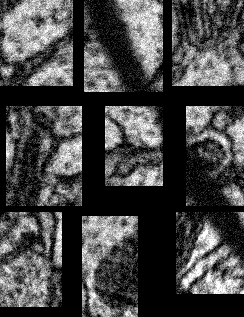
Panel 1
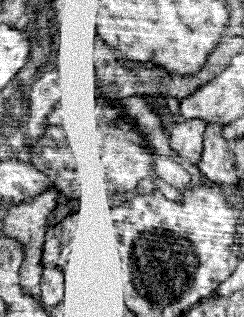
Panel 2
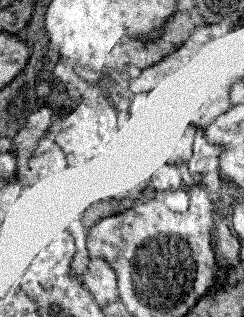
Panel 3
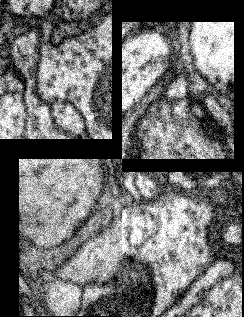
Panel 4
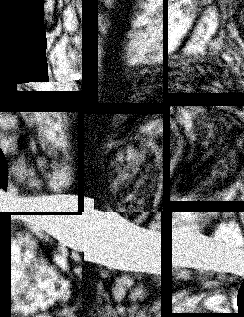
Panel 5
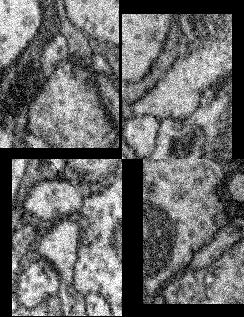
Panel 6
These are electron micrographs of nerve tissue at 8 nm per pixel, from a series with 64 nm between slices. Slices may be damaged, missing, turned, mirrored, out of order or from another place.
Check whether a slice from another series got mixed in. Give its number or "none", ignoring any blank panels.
5

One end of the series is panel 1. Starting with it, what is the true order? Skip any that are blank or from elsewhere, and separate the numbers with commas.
1, 4, 6, 2, 3

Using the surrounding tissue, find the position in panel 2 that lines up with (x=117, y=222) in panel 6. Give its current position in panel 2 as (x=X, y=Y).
(x=140, y=238)

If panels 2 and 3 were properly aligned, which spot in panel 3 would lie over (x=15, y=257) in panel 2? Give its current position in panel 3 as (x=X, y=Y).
(x=57, y=253)

